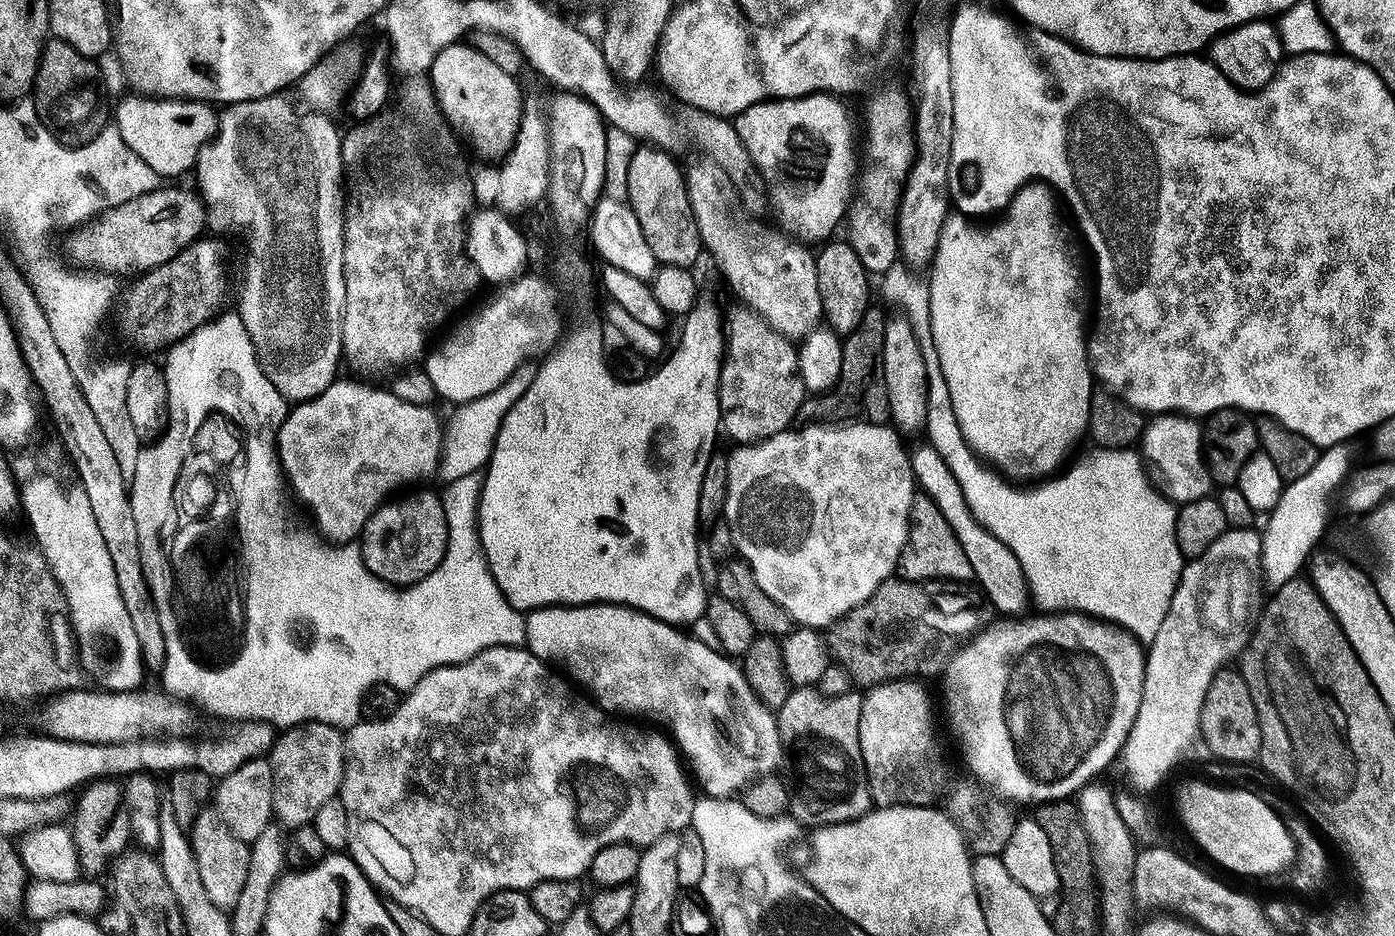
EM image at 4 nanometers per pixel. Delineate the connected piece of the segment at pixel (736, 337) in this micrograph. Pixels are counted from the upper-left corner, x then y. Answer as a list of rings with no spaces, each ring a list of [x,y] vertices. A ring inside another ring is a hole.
[[[738,306],[726,316],[726,351],[724,362],[720,365],[720,384],[718,402],[720,403],[720,426],[723,435],[736,440],[737,445],[756,444],[759,440],[770,438],[779,432],[789,431],[792,419],[804,404],[806,391],[799,370],[797,345],[772,329],[767,321],[747,306]]]

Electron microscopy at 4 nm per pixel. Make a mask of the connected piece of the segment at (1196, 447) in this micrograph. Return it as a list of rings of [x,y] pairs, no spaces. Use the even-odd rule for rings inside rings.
[[[1156,414],[1144,425],[1144,435],[1138,444],[1142,459],[1146,465],[1148,479],[1151,480],[1156,491],[1173,504],[1189,504],[1209,495],[1214,488],[1214,481],[1209,473],[1208,465],[1204,458],[1204,433],[1199,419],[1187,414]]]

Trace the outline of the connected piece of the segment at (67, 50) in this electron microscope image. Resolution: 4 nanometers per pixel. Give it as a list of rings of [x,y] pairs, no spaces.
[[[55,38],[45,43],[44,53],[40,55],[34,103],[41,117],[73,145],[94,139],[110,123],[108,88],[102,81],[96,80],[96,64],[95,59],[78,54],[74,46]]]

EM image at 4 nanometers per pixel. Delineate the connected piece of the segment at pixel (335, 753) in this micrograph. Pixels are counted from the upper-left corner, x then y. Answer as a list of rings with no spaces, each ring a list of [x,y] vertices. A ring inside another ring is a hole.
[[[310,720],[306,724],[297,724],[287,729],[272,746],[270,759],[272,761],[272,810],[275,819],[281,820],[279,823],[288,830],[311,825],[314,814],[318,814],[318,809],[324,803],[337,799],[346,767],[346,736],[341,729],[317,720]]]

